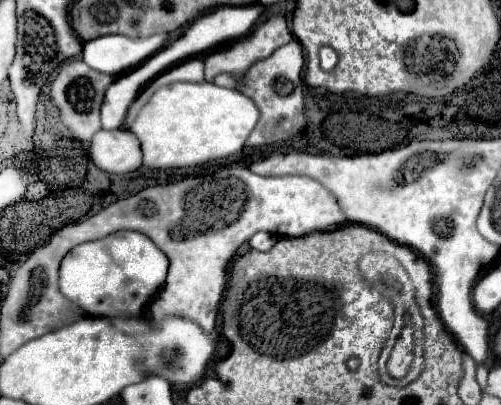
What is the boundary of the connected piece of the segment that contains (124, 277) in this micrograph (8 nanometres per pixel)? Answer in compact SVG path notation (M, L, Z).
M121 230L103 240L83 242L69 250L59 268L59 290L87 316L139 318L149 298L165 284L167 268L167 256L163 256L147 236Z

